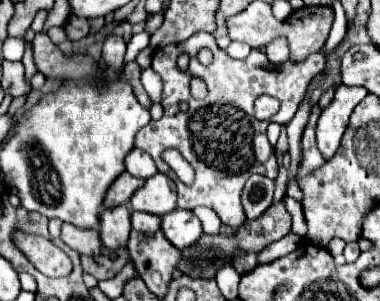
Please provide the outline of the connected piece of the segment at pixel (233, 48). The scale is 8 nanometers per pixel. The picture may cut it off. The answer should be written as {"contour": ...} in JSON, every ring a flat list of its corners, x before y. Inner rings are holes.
{"contour":[[232,41,224,51,226,51,230,57,234,57,234,59,244,59,244,57,248,57,250,47,244,45,244,43,236,43,236,41]]}

